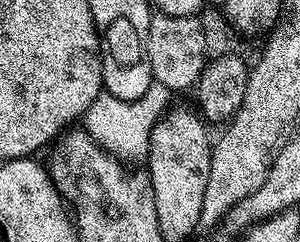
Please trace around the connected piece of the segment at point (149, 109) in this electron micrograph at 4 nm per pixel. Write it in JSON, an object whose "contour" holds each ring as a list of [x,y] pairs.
{"contour":[[[157,83],[150,85],[149,89],[145,93],[143,90],[134,101],[120,101],[106,91],[101,92],[92,108],[82,118],[83,128],[91,133],[92,140],[121,162],[129,163],[128,161],[136,161],[139,157],[140,160],[147,158],[152,128],[169,108],[170,90]]]}

